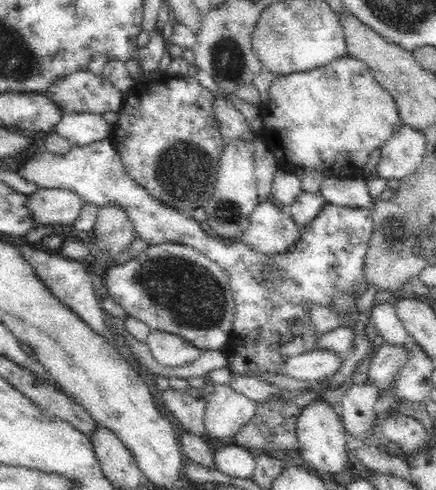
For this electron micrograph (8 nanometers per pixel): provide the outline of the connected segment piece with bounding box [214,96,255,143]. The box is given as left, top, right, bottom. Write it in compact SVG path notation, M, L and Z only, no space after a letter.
M218 96L214 103L214 115L226 143L238 139L251 140L255 136L245 117L224 97Z

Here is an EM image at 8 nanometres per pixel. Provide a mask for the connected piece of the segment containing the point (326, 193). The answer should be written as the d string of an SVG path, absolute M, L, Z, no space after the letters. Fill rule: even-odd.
M328 175L322 181L320 194L328 203L371 211L375 198L370 195L366 182L362 175L356 178Z

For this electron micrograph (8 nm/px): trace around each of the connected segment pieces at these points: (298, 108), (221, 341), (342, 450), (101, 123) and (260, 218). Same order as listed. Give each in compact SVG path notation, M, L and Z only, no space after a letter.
M350 56L336 58L327 65L312 70L275 75L267 92L269 100L264 104L266 110L262 116L264 127L258 134L267 140L281 169L290 173L298 170L315 170L323 173L328 166L334 164L336 154L348 156L348 152L356 152L358 156L362 154L366 164L370 152L381 148L397 128L403 126L393 96L382 88L364 62Z
M148 245L128 262L110 264L102 280L107 296L124 308L127 317L145 322L150 331L176 334L202 351L220 350L229 343L235 319L235 298L228 275L191 246Z
M314 399L305 404L297 416L297 445L302 458L310 470L316 473L339 474L349 467L348 451L345 447L345 428L341 416L324 399Z
M73 113L63 114L52 133L67 138L71 146L75 147L104 140L111 136L112 130L113 125L108 124L102 115Z
M271 200L260 201L248 218L248 228L240 236L248 248L266 255L285 254L300 240L301 228L288 209Z

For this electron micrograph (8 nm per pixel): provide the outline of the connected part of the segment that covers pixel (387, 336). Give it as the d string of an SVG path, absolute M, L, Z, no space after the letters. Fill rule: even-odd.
M389 301L372 304L370 314L371 321L375 324L384 343L403 346L409 340L409 334L398 318L394 304L390 304Z

